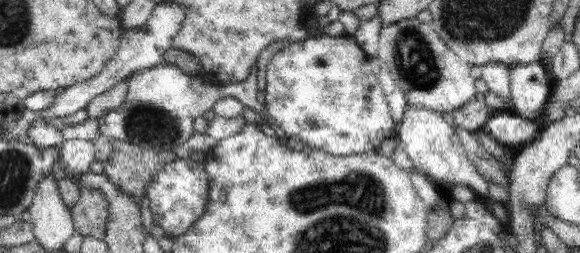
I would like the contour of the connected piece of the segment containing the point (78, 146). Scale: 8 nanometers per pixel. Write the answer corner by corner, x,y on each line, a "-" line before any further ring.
82,139
64,140
60,157
64,167
69,167
72,173
78,175
89,173
90,167
96,161
93,142

